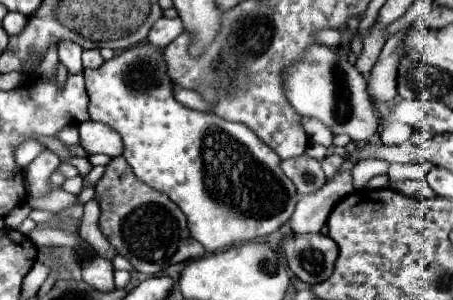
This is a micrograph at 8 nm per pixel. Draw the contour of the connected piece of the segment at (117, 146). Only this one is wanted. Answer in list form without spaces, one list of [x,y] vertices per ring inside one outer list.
[[[87,120],[85,124],[79,124],[79,144],[81,148],[93,156],[93,154],[107,154],[107,156],[121,156],[121,136],[105,126],[105,124],[97,124]]]

